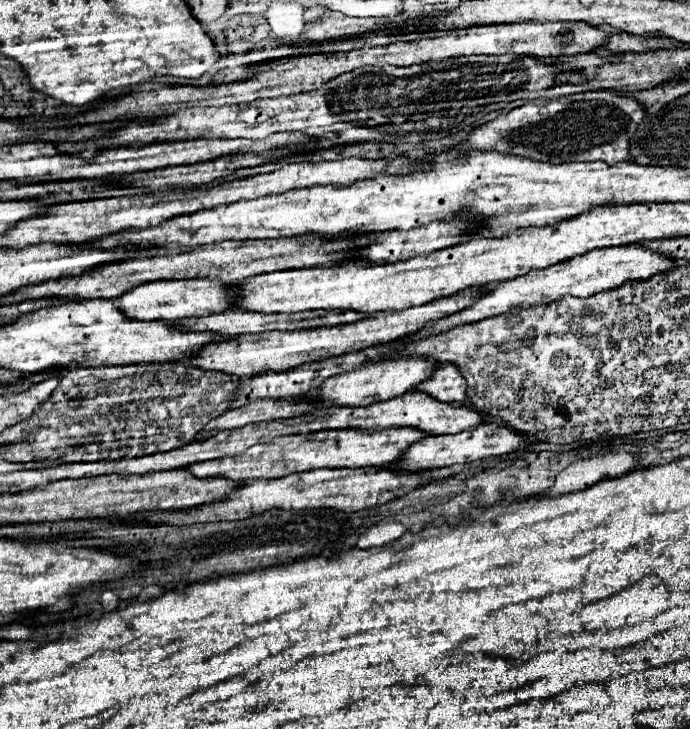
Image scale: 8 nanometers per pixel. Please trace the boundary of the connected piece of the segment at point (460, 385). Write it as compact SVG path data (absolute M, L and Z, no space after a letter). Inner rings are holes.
M440 364L434 372L436 374L432 374L432 378L428 378L420 386L416 386L416 390L422 390L422 392L438 398L440 402L448 402L448 404L466 400L466 382L464 382L464 376L460 374L460 370L456 370L456 366Z

